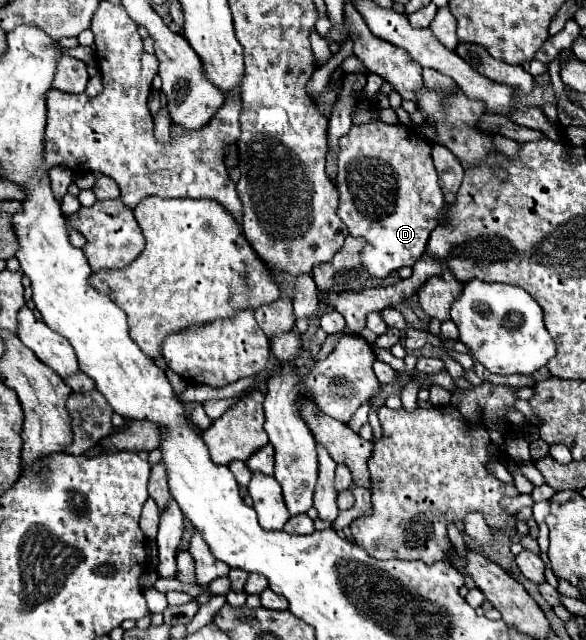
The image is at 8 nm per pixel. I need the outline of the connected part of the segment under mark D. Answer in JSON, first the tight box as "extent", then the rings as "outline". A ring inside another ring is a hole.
{"extent":[338,122,446,278],"outline":[[[370,122],[370,124],[362,124],[362,126],[352,126],[350,132],[346,136],[342,136],[340,140],[340,156],[338,156],[338,190],[340,190],[340,208],[338,208],[338,216],[342,218],[342,222],[348,226],[348,232],[352,236],[362,236],[366,240],[366,246],[362,250],[362,264],[366,268],[366,272],[370,274],[370,278],[386,278],[388,274],[404,268],[404,266],[414,266],[414,262],[424,254],[424,248],[428,244],[430,232],[438,226],[438,216],[442,212],[442,208],[446,206],[444,202],[444,194],[440,190],[438,184],[438,172],[432,164],[432,156],[430,156],[430,142],[426,138],[418,136],[412,128],[400,124],[400,126],[390,126],[384,122]]]}

